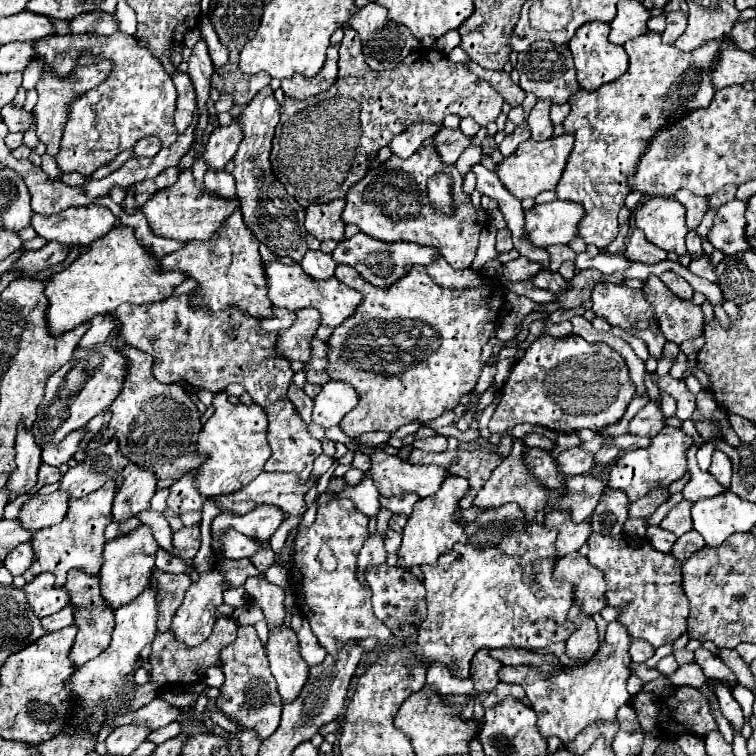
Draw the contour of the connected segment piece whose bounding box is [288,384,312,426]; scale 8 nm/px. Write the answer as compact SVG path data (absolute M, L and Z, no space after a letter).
M294 384L288 388L288 398L290 398L290 402L294 404L298 416L300 416L300 418L304 420L304 424L308 426L308 424L310 424L310 414L312 414L312 398L306 396L304 390L298 388L298 386L294 386Z

